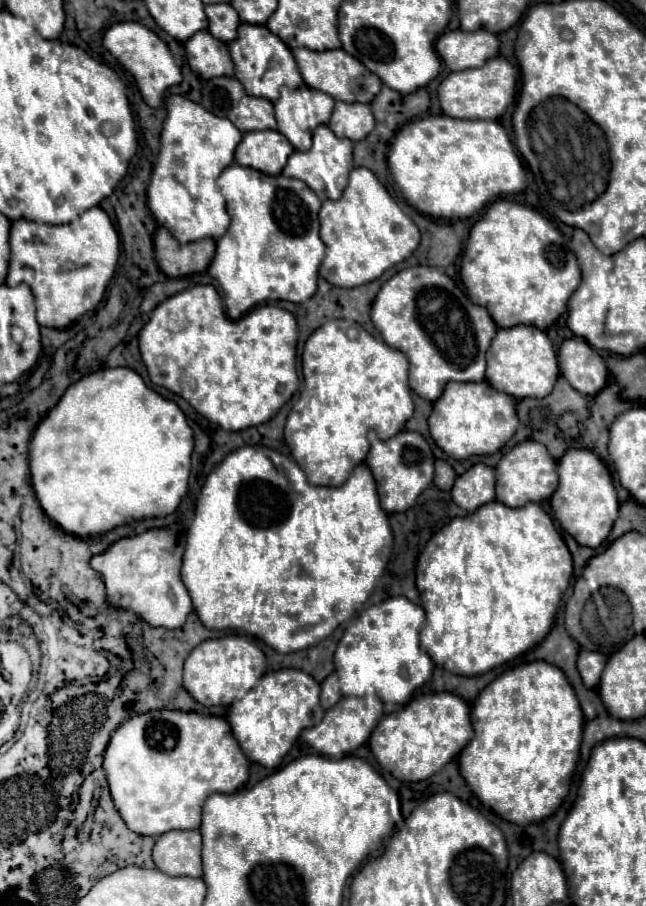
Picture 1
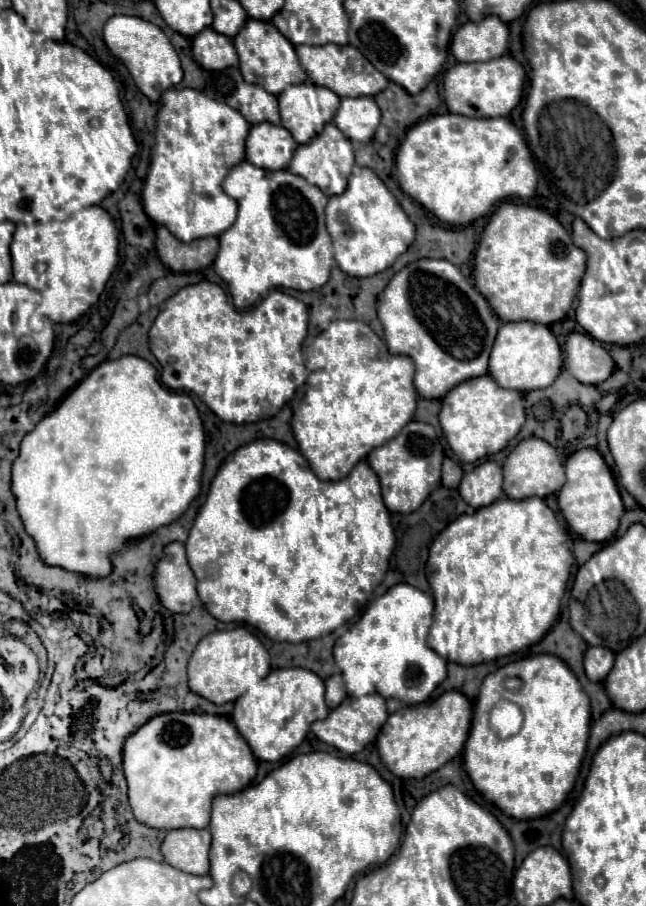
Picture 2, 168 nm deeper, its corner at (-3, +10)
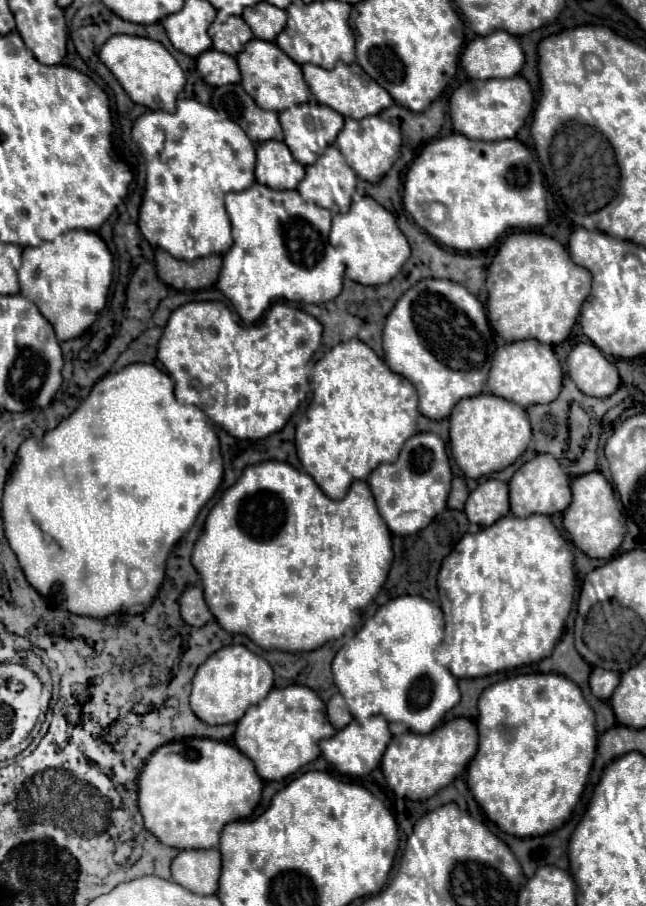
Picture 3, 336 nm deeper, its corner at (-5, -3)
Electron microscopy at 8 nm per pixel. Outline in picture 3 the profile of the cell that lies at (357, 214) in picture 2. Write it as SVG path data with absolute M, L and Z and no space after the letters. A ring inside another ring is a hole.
M356 196L346 214L336 214L332 218L330 244L342 252L346 276L364 286L390 282L410 258L410 244L400 232L396 218L372 196Z

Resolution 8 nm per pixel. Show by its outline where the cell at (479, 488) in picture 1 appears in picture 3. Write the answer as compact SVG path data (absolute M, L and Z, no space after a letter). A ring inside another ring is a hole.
M486 480L470 492L464 508L470 522L478 526L490 526L498 518L510 512L508 506L508 484L500 480Z

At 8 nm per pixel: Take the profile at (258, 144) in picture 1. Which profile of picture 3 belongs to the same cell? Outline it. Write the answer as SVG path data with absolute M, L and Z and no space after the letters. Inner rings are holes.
M266 140L266 144L256 146L256 182L266 184L274 190L294 190L304 176L304 166L298 164L288 146L278 140Z

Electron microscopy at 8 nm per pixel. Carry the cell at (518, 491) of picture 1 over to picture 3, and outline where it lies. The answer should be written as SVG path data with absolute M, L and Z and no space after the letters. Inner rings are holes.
M536 454L532 460L522 464L514 472L508 486L510 486L510 510L514 516L520 518L526 518L530 514L546 514L546 516L560 514L568 508L572 500L570 478L564 474L556 458L550 454Z

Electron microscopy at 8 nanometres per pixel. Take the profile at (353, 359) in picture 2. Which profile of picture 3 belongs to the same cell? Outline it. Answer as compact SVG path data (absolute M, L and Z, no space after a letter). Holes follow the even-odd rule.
M362 340L340 342L330 348L312 370L312 400L304 414L304 418L296 426L296 450L304 470L314 478L314 482L326 492L326 496L334 500L342 500L346 496L350 484L354 480L366 480L368 474L382 462L394 462L402 444L416 434L416 418L418 418L418 396L414 386L394 374L384 360L380 360L374 350Z

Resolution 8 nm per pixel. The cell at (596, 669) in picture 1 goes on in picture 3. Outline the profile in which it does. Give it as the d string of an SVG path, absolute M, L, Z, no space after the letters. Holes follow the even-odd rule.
M594 668L590 674L592 694L596 694L596 698L600 700L608 700L614 688L618 686L618 680L620 680L620 674L612 670L604 670L604 668Z

